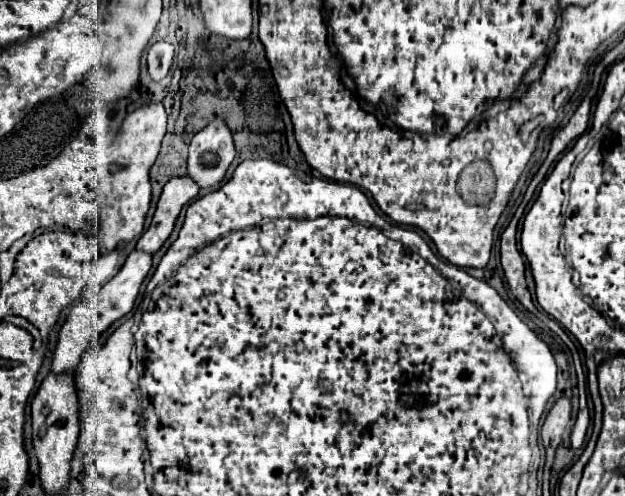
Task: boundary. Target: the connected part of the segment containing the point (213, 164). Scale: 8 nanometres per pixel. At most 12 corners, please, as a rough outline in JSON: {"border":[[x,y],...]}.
{"border":[[211,120],[189,144],[187,174],[201,186],[225,178],[231,130]]}

